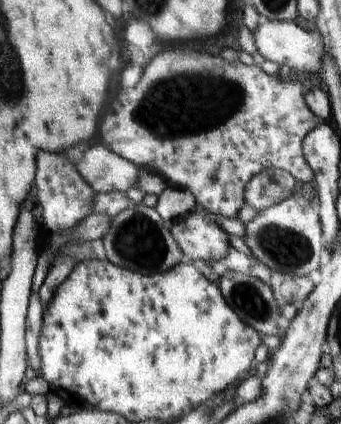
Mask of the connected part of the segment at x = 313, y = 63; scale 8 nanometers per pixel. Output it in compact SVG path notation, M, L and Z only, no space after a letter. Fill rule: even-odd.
M260 18L260 24L256 32L250 30L256 52L265 60L270 60L280 66L290 66L292 73L306 78L308 81L317 81L317 75L322 70L322 58L324 58L324 42L318 30L305 30L293 21L268 20Z

